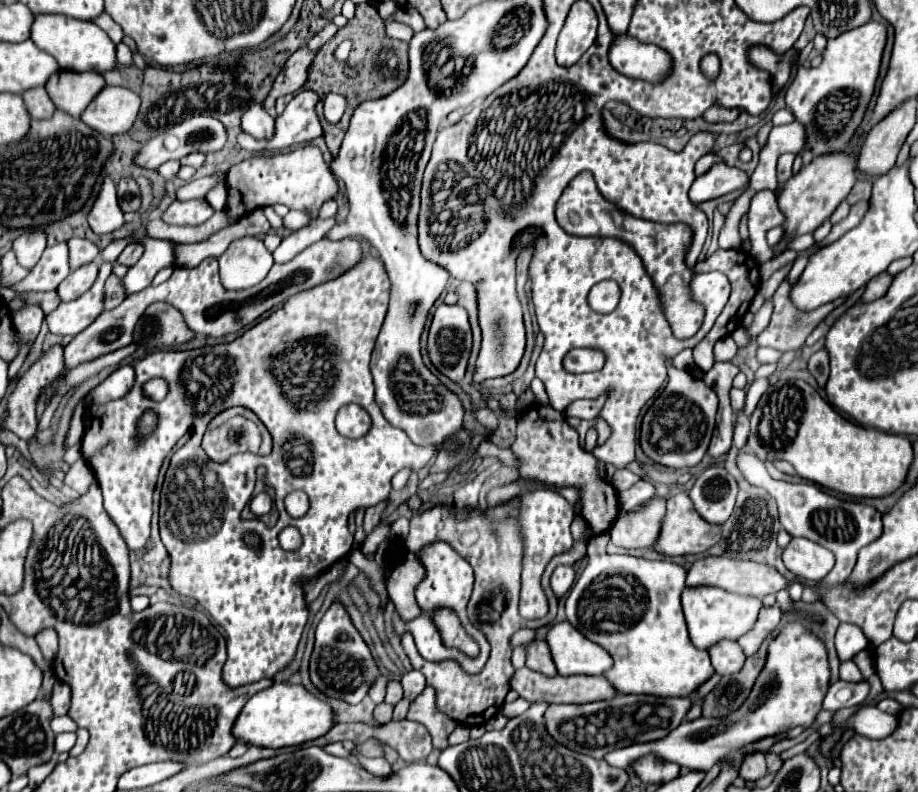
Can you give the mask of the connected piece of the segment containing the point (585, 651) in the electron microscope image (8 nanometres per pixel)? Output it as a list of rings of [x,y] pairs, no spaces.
[[[568,621],[554,623],[546,633],[546,643],[560,675],[602,675],[612,667],[608,651],[588,641]]]

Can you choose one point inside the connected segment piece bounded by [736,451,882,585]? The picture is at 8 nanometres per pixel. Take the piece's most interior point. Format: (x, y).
(844, 527)

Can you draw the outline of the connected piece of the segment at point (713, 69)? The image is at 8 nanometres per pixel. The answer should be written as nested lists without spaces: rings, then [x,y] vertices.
[[[706,55],[706,57],[702,59],[702,71],[706,73],[706,77],[714,79],[714,77],[718,75],[718,71],[720,71],[720,61],[718,61],[718,57],[716,57],[716,55]]]

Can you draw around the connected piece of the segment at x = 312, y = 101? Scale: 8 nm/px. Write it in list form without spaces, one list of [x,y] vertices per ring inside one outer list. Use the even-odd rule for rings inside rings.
[[[300,91],[284,109],[282,115],[276,117],[276,131],[272,139],[254,139],[248,133],[238,135],[238,145],[248,151],[262,149],[284,149],[298,143],[314,141],[322,135],[322,127],[318,115],[314,111],[318,103],[318,95],[312,91]]]

